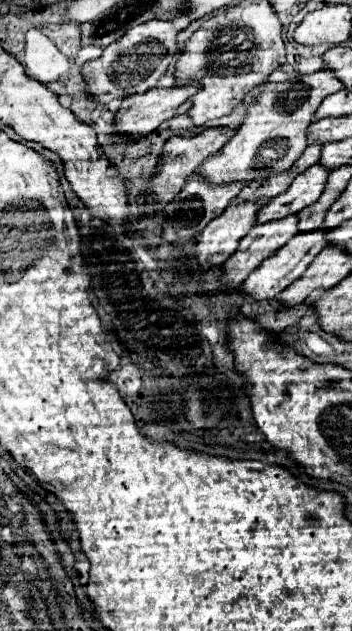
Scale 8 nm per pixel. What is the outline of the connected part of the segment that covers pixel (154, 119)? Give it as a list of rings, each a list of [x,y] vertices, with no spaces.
[[[174,86],[174,88],[152,88],[144,94],[134,94],[122,100],[116,112],[114,134],[140,140],[154,132],[164,120],[176,116],[180,104],[184,104],[198,86]]]

